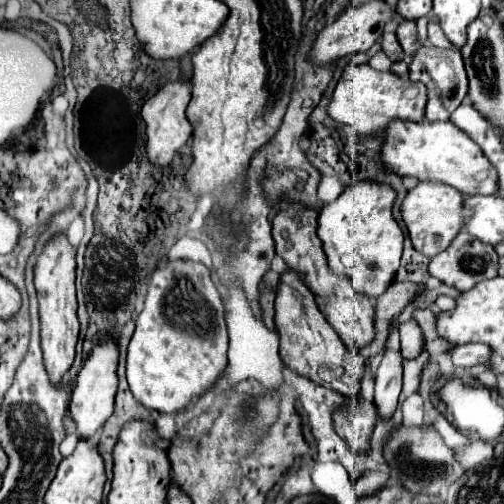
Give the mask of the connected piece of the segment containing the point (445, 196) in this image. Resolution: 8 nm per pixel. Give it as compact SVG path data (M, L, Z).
M419 183L417 187L409 189L407 197L401 203L401 217L405 221L413 247L429 257L443 251L443 247L449 247L451 239L455 239L455 235L463 229L463 219L467 219L467 215L471 215L471 211L463 207L463 195L455 187L445 183Z

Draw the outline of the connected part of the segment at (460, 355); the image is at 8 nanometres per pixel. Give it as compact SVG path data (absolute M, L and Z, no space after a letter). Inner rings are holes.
M467 343L467 345L457 345L451 349L453 363L455 367L473 367L477 363L487 363L491 357L491 347L485 343Z

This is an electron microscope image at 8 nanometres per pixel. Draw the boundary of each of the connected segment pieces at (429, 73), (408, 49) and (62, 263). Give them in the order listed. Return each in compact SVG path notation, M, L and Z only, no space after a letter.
M421 47L413 63L409 65L409 77L413 81L421 81L427 87L427 105L425 105L425 119L427 121L447 121L451 113L461 105L463 97L467 95L467 75L463 67L461 53L439 49L439 47Z
M401 21L401 25L397 27L397 37L399 37L399 43L407 55L413 55L417 51L419 43L417 43L415 21Z
M57 235L39 255L35 267L35 287L39 297L41 315L41 349L43 363L51 383L59 385L63 375L69 371L75 359L75 345L79 339L79 319L77 319L77 299L75 299L75 247L65 235Z

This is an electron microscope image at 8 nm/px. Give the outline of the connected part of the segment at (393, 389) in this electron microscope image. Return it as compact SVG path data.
M395 321L389 339L387 349L383 355L383 361L379 369L375 371L375 399L373 405L377 409L379 419L389 421L397 409L397 399L401 393L401 351L399 351L399 333L397 333L399 321Z

